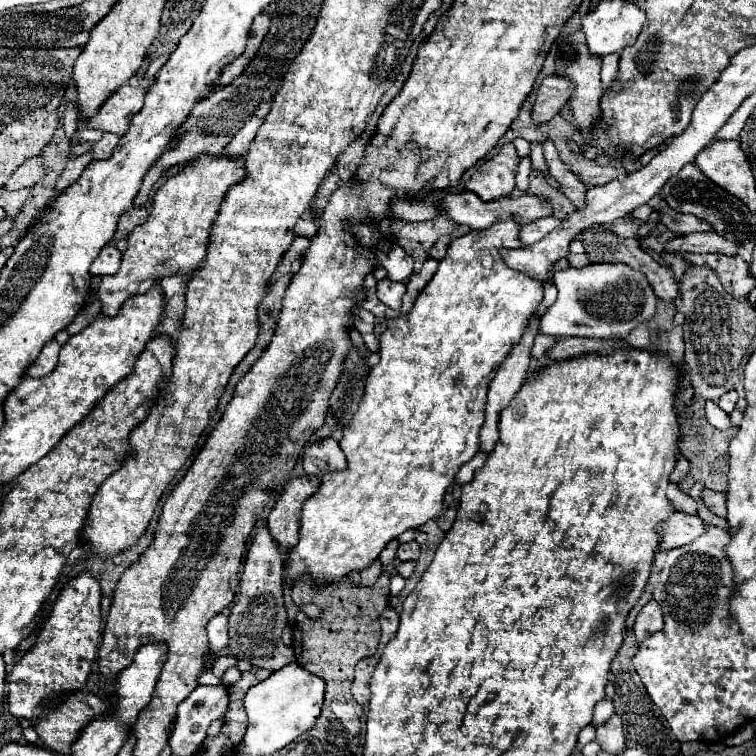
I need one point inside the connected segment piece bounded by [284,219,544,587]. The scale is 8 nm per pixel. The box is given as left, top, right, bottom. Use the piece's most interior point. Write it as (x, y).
(423, 405)

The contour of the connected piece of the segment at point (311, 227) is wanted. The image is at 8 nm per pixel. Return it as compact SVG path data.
M302 217L302 219L296 223L294 233L300 235L300 237L308 237L308 239L312 239L314 233L316 233L316 223L314 223L310 217Z

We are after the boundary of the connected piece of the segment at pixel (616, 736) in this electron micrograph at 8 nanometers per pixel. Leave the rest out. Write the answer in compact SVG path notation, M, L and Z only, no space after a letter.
M612 715L606 723L598 725L596 741L604 751L610 751L610 753L618 753L624 749L624 729L618 715Z

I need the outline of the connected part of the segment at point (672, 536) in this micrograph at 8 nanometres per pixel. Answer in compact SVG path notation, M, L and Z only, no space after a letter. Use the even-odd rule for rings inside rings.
M672 513L664 523L658 525L658 547L660 549L674 549L680 545L690 543L692 539L700 537L704 533L702 519L690 517L686 513Z

